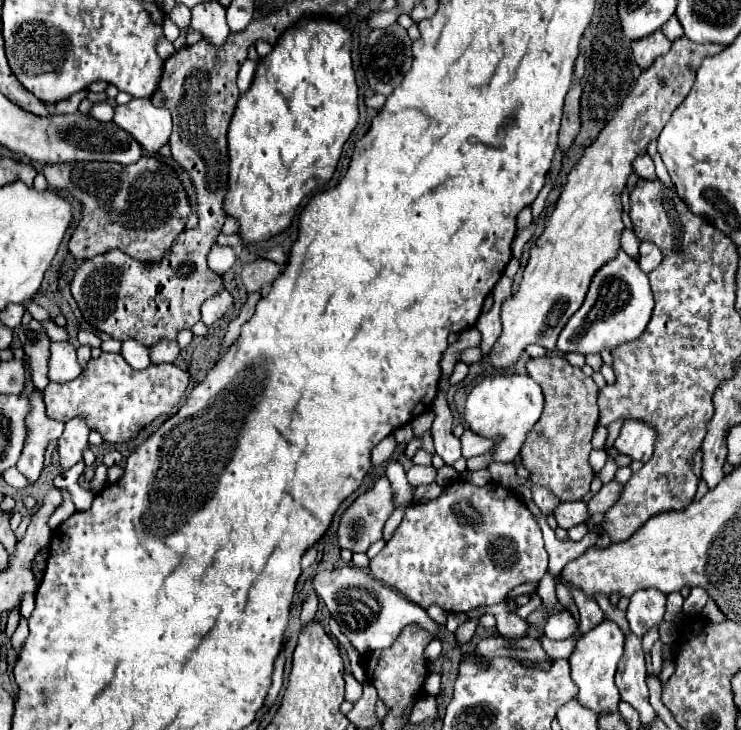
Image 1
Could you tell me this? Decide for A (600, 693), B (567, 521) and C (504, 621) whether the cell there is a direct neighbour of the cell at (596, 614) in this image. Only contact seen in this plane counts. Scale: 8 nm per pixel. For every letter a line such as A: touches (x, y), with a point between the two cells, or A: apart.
A: touches (593, 627)
B: apart
C: apart

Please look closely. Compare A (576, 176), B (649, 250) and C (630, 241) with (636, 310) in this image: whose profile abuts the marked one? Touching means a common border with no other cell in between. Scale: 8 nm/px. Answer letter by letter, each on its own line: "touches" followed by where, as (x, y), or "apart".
A: touches (584, 298)
B: touches (641, 268)
C: touches (629, 256)

